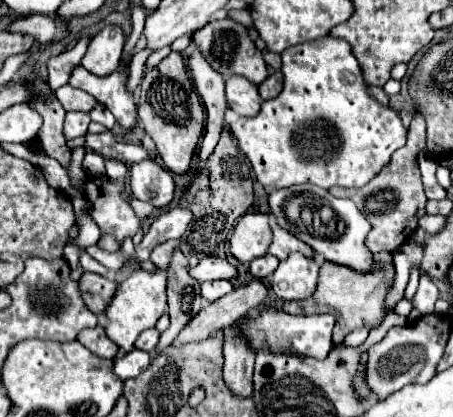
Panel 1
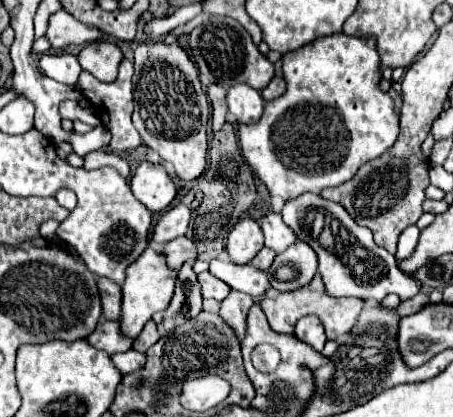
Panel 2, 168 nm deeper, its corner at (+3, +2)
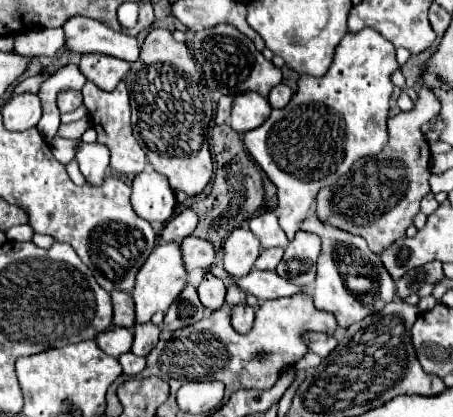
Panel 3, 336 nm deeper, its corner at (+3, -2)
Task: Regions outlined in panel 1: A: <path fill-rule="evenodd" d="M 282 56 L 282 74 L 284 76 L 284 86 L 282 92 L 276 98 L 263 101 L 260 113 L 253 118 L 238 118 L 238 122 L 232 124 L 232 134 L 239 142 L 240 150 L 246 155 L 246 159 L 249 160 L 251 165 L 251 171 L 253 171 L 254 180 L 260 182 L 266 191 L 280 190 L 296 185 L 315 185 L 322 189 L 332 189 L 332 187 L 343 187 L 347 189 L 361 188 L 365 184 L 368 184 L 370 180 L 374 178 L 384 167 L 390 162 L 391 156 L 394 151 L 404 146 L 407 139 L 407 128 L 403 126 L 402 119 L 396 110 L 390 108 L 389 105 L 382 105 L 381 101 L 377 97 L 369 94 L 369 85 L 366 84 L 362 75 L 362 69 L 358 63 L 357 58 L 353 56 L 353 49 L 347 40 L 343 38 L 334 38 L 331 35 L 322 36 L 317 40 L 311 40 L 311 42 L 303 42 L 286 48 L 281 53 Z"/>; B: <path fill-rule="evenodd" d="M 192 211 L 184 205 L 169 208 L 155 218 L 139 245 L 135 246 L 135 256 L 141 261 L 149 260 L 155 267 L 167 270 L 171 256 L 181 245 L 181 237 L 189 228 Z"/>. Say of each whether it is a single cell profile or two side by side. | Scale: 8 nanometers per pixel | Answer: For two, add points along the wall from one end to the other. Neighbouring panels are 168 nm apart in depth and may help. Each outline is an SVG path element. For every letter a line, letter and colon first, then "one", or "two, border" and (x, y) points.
A: one
B: two, border (179, 240), (174, 238), (171, 241), (160, 243), (150, 253), (150, 258)

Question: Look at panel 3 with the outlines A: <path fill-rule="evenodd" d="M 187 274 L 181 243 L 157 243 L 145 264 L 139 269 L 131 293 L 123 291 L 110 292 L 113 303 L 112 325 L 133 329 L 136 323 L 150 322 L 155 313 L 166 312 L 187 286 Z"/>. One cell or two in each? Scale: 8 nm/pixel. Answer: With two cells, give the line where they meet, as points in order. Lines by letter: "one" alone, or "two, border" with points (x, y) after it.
A: two, border (130, 293), (133, 300), (136, 322)

